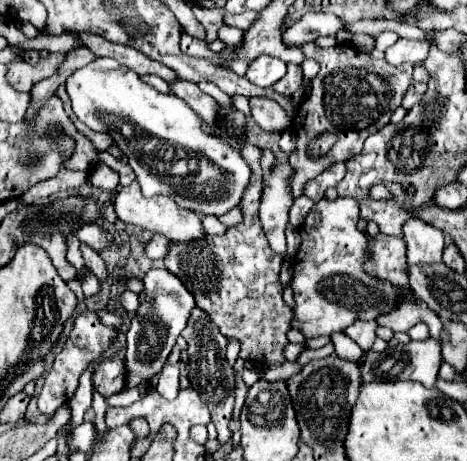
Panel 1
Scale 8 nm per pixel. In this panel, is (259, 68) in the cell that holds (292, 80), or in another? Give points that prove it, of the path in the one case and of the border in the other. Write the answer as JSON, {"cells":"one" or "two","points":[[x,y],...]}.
{"cells":"two","points":[[272,88],[286,74],[287,62]]}

